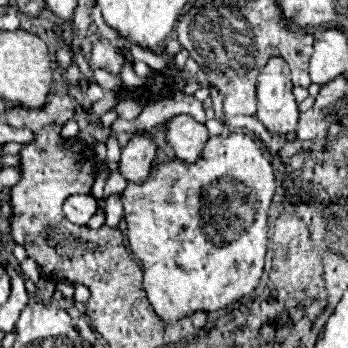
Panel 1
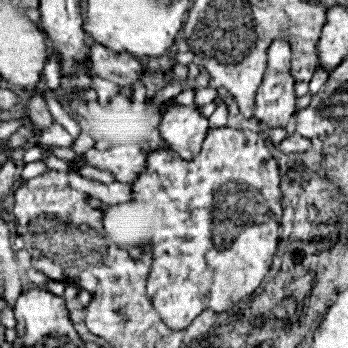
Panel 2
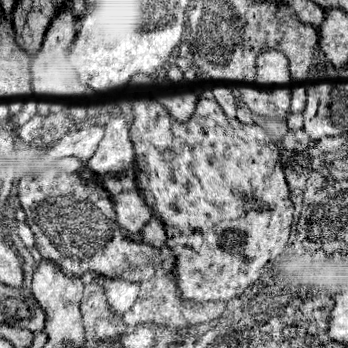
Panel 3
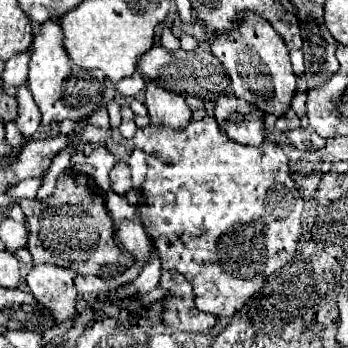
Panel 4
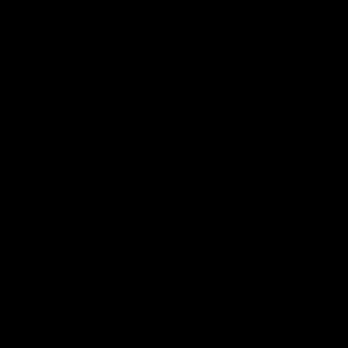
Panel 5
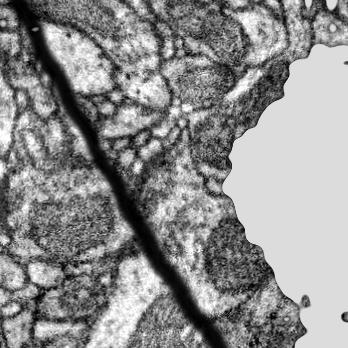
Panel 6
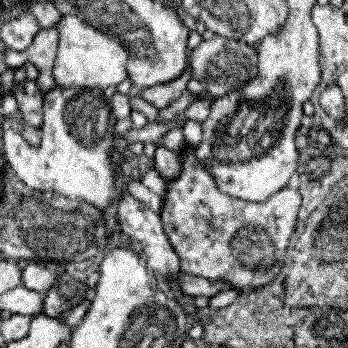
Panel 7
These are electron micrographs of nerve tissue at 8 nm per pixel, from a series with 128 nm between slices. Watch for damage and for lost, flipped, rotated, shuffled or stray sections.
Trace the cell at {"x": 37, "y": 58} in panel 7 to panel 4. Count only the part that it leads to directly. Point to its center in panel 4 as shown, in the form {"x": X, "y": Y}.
{"x": 29, "y": 117}

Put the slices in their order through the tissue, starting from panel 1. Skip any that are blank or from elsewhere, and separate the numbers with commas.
1, 2, 3, 4, 6, 7

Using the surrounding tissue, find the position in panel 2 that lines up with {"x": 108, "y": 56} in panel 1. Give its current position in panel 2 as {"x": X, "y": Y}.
{"x": 109, "y": 56}

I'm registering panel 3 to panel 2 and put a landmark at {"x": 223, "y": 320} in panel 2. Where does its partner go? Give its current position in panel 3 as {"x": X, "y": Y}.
{"x": 232, "y": 308}

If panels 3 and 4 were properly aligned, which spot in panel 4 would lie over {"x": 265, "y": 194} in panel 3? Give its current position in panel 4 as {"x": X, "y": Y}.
{"x": 266, "y": 203}

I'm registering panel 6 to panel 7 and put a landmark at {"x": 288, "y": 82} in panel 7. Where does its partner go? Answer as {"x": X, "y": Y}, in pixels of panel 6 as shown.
{"x": 271, "y": 86}

